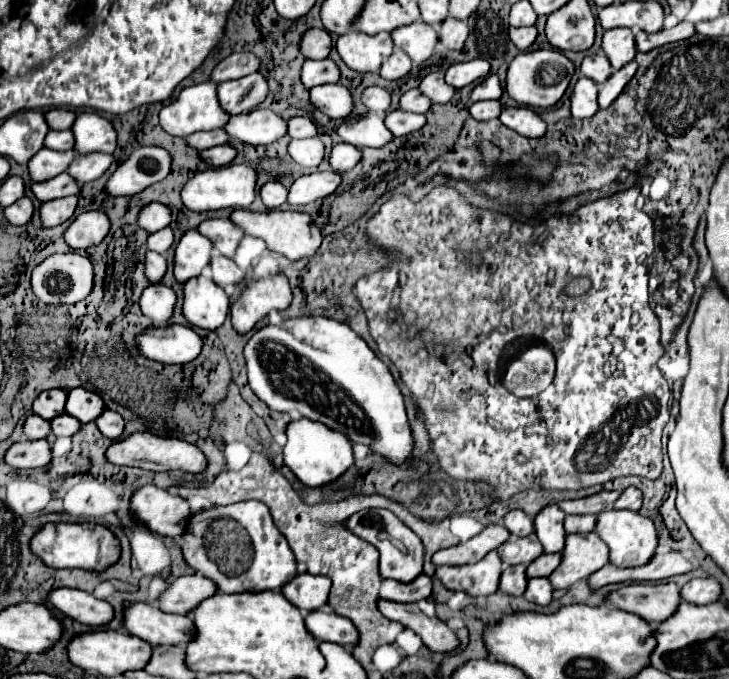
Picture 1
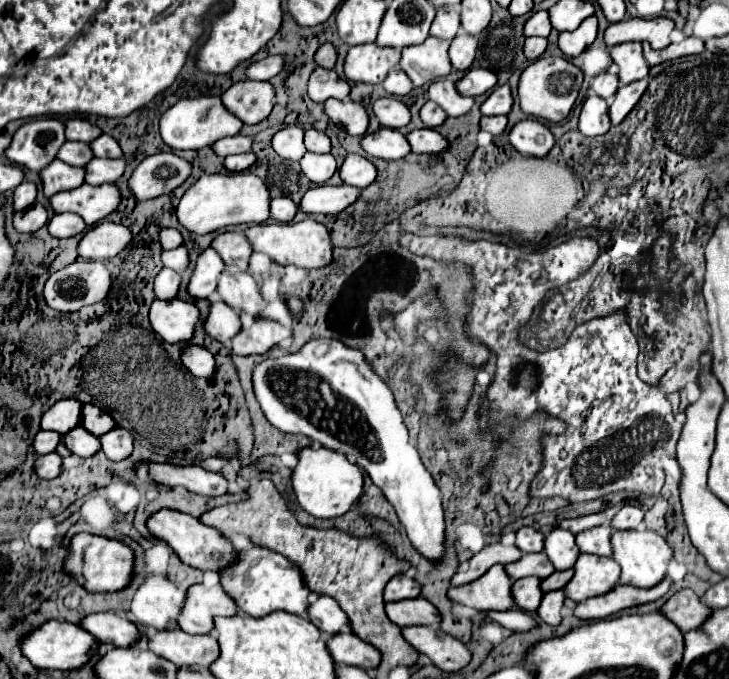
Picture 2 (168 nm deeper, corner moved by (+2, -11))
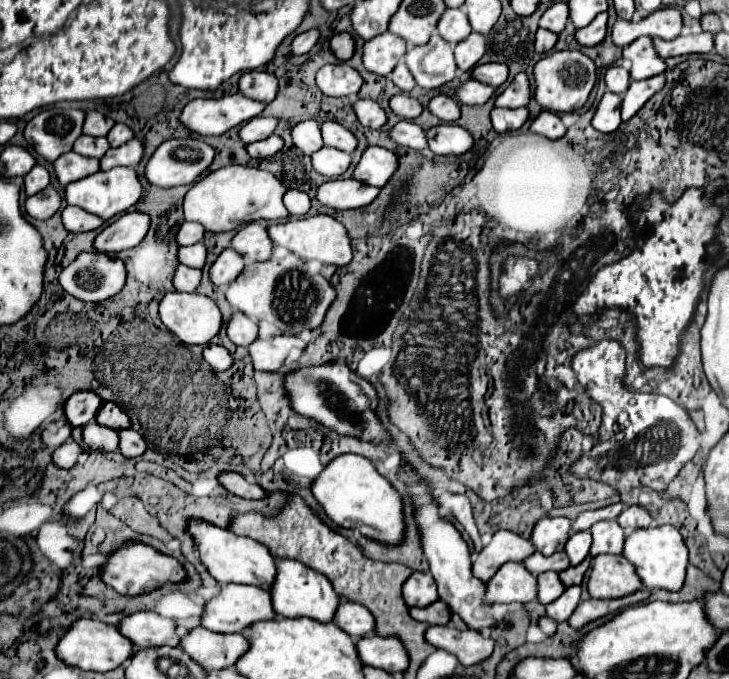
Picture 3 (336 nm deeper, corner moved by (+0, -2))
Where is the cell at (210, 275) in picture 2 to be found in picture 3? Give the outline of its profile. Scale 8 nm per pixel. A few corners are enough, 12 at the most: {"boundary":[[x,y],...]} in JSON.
{"boundary":[[226,248],[210,266],[214,286],[232,282],[244,258]]}

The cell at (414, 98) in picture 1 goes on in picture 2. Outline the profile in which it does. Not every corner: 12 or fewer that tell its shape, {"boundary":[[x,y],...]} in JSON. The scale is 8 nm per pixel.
{"boundary":[[434,101],[420,109],[424,125],[440,127],[448,119],[446,111]]}

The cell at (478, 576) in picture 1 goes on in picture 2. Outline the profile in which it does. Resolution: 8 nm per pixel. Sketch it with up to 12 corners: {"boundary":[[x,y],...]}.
{"boundary":[[502,565],[448,597],[478,611],[514,607],[512,579]]}

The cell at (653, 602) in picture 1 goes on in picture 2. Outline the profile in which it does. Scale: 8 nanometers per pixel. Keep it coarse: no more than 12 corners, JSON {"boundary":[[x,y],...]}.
{"boundary":[[692,589],[668,599],[662,613],[680,631],[692,631],[712,607]]}

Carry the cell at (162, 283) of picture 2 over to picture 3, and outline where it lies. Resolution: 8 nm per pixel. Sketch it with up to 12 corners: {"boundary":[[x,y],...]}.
{"boundary":[[180,264],[172,278],[174,290],[194,292],[200,270]]}

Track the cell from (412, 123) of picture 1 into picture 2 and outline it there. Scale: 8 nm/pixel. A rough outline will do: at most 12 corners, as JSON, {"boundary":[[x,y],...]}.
{"boundary":[[434,129],[408,137],[414,153],[440,155],[450,143]]}

